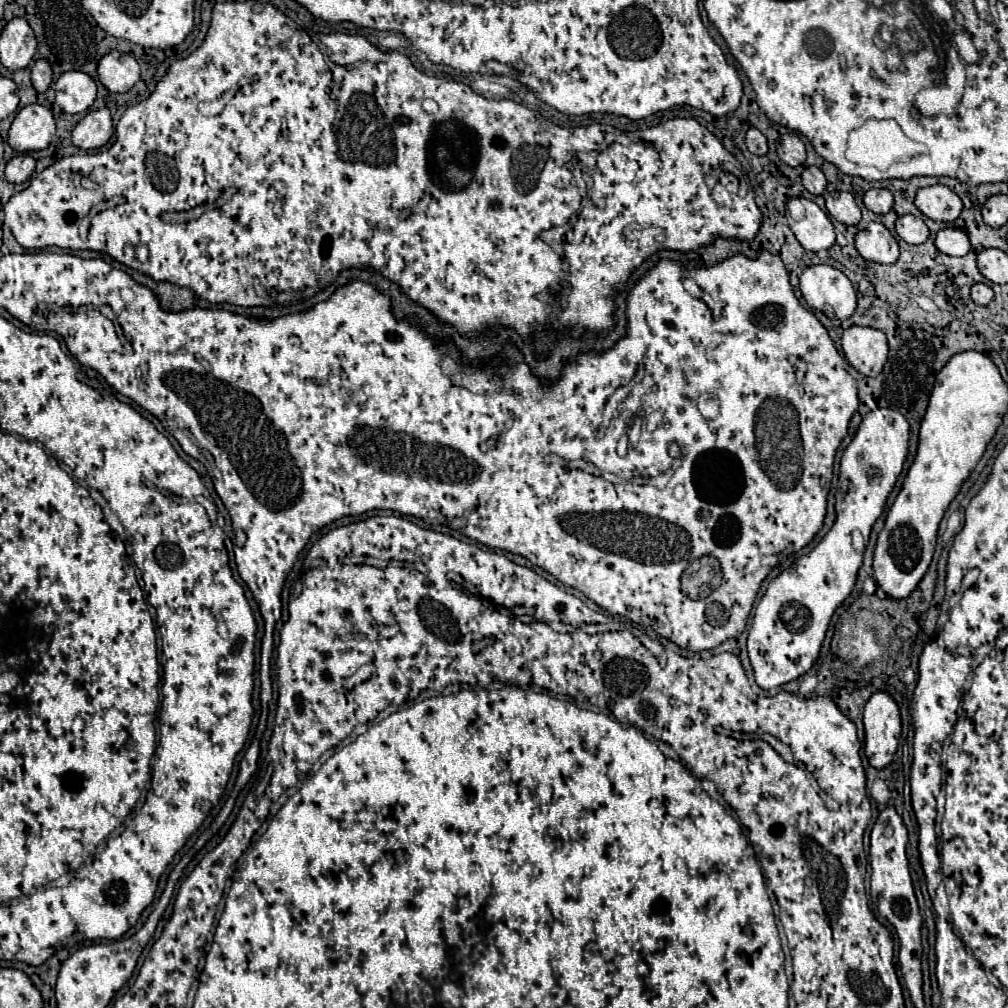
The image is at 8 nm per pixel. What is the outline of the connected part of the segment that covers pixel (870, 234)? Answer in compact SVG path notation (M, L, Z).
M870 222L854 236L856 250L864 260L892 264L898 258L898 242L882 222Z

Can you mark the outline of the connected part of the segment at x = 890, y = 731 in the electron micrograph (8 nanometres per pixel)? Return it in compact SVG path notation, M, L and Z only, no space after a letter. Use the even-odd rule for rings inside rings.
M880 690L870 696L864 708L866 742L864 752L874 768L884 768L892 762L892 756L900 740L900 712L894 698Z

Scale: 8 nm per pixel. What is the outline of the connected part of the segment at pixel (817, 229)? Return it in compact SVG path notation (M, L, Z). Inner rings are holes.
M800 198L800 200L806 208L806 216L802 220L788 218L788 226L792 228L796 240L806 250L810 250L810 252L828 250L836 240L834 226L832 226L830 218L812 200L806 200L806 198Z

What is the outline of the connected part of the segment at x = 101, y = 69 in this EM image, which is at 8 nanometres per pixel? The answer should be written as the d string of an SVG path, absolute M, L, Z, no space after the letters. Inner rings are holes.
M114 50L98 62L98 78L110 92L128 92L140 78L140 66L134 56Z

